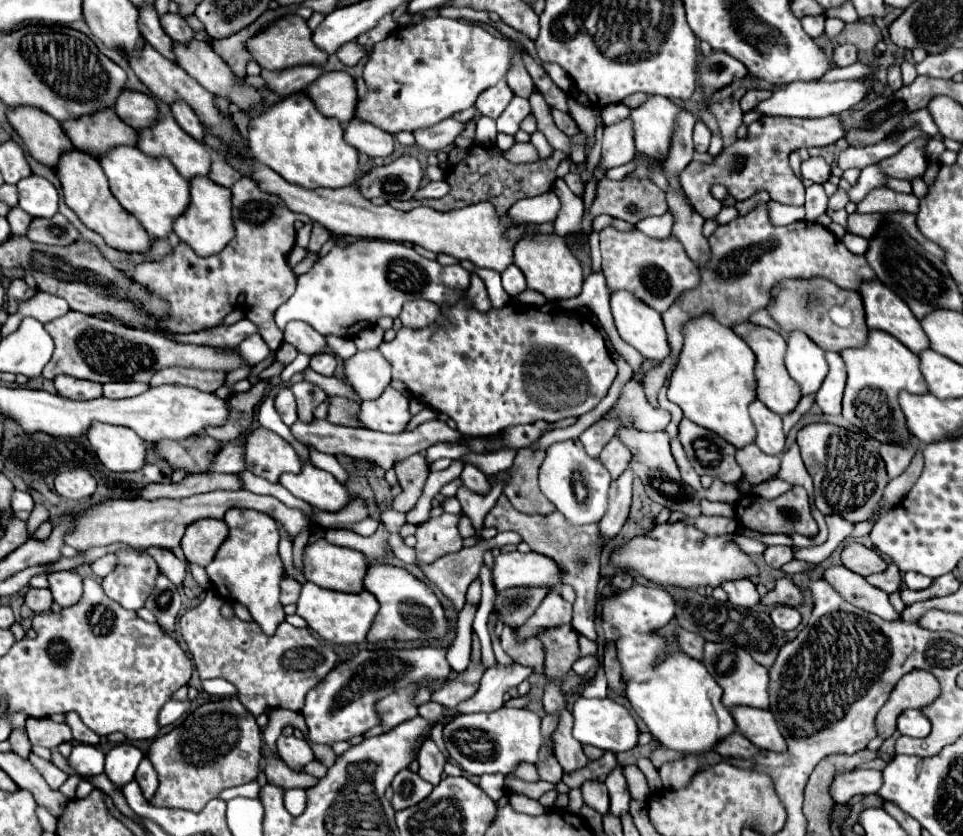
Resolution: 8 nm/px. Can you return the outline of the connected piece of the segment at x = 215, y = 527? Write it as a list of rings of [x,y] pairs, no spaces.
[[[199,520],[197,524],[191,524],[181,540],[187,562],[207,566],[217,554],[221,542],[227,538],[227,532],[229,530],[223,520]]]

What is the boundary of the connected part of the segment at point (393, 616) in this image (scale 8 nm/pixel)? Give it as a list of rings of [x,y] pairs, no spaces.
[[[371,564],[363,580],[365,590],[371,590],[381,604],[377,618],[367,636],[369,642],[383,640],[443,640],[447,634],[445,608],[433,594],[433,590],[405,568],[389,564]]]

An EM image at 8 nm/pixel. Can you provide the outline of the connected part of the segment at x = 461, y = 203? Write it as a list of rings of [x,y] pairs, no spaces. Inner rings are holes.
[[[471,146],[469,156],[447,172],[447,184],[449,184],[449,194],[447,196],[437,198],[437,200],[401,200],[401,202],[389,202],[389,204],[399,208],[399,210],[429,206],[429,208],[435,208],[439,212],[449,212],[449,210],[455,210],[455,208],[465,208],[465,206],[489,200],[495,206],[497,216],[503,216],[517,200],[539,196],[543,192],[553,190],[553,182],[557,178],[555,170],[557,170],[557,164],[563,158],[567,158],[567,154],[553,152],[545,160],[537,160],[537,162],[531,162],[531,164],[513,164],[503,156],[503,152],[497,146]],[[541,176],[545,178],[543,182],[537,180]]]

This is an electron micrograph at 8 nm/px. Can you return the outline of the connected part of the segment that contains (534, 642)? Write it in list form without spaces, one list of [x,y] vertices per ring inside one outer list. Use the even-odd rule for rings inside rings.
[[[505,624],[501,632],[501,644],[503,650],[513,658],[513,662],[527,664],[535,668],[537,674],[543,674],[543,648],[535,636],[519,640],[517,630]]]

